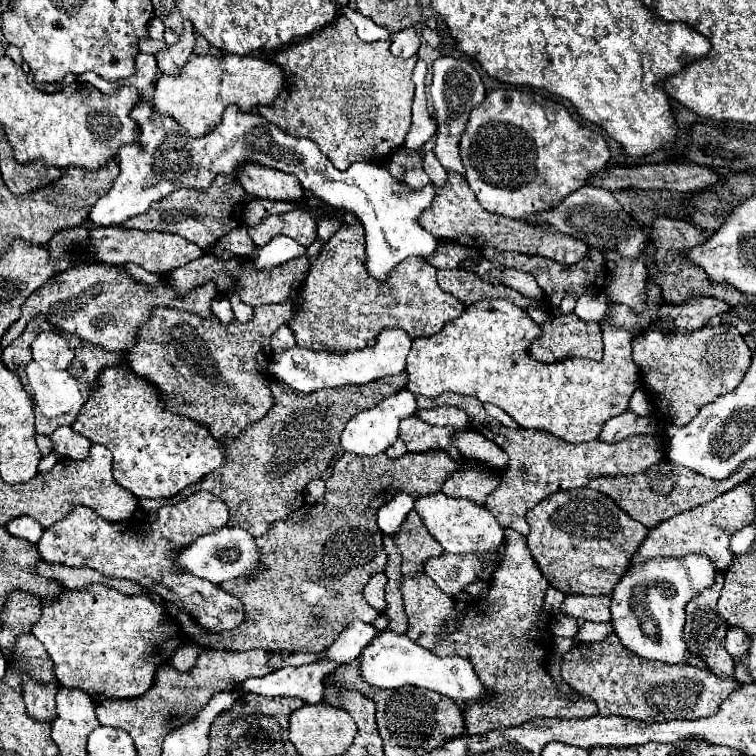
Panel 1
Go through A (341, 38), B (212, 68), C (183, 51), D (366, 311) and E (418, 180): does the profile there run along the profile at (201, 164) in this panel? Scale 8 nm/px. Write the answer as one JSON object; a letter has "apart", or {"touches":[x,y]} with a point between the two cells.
{"A":{"touches":[316,144]},"B":{"touches":[185,128]},"C":{"touches":[156,61]},"D":{"touches":[392,269]},"E":{"touches":[414,189]}}

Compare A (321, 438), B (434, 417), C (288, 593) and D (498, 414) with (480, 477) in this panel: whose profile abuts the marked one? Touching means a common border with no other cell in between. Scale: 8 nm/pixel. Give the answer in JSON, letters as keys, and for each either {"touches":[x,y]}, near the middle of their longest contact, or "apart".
{"A":"apart","B":"apart","C":{"touches":[450,474]},"D":"apart"}

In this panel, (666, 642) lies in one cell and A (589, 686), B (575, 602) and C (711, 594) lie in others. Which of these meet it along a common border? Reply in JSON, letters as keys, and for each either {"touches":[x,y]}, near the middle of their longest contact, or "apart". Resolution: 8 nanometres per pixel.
{"A":{"touches":[644,658]},"B":{"touches":[609,608]},"C":{"touches":[685,612]}}

